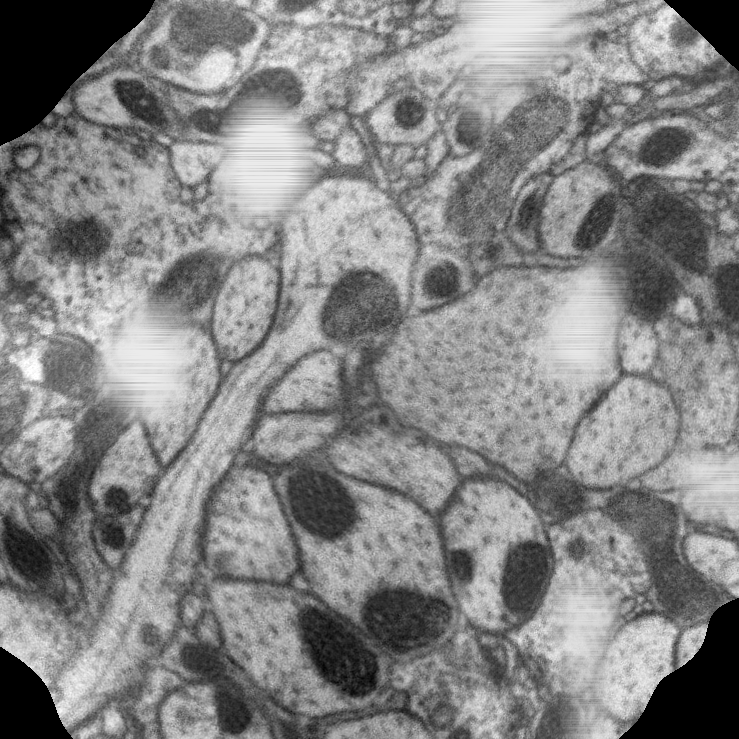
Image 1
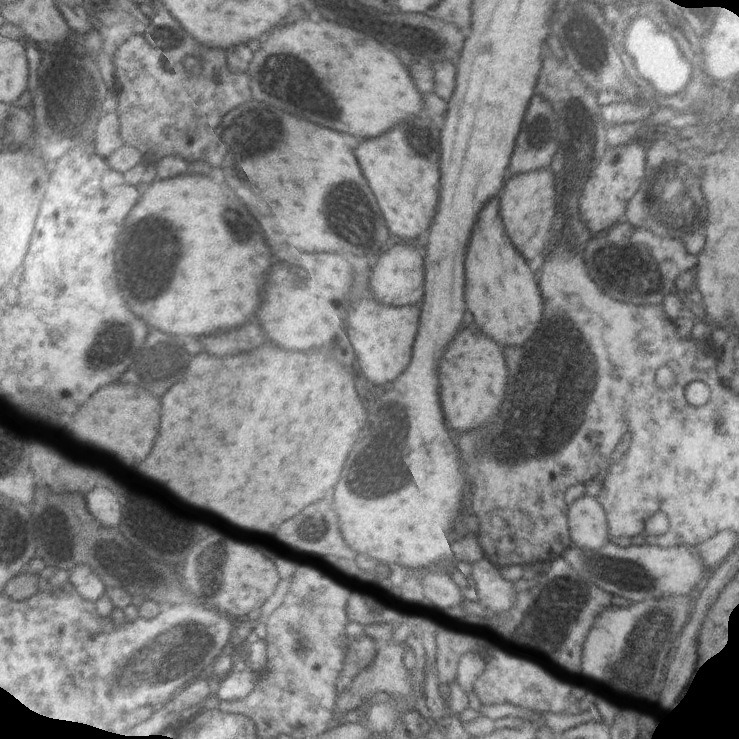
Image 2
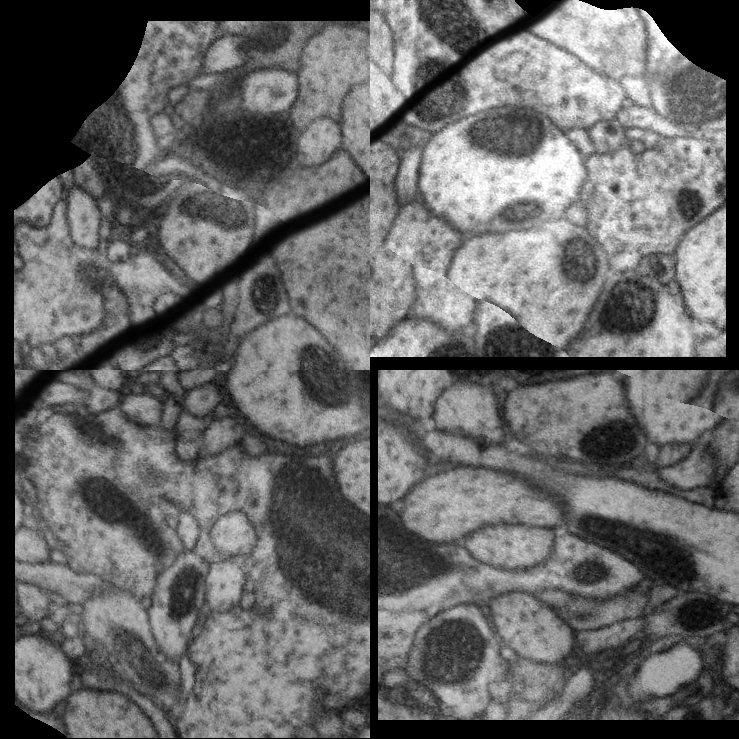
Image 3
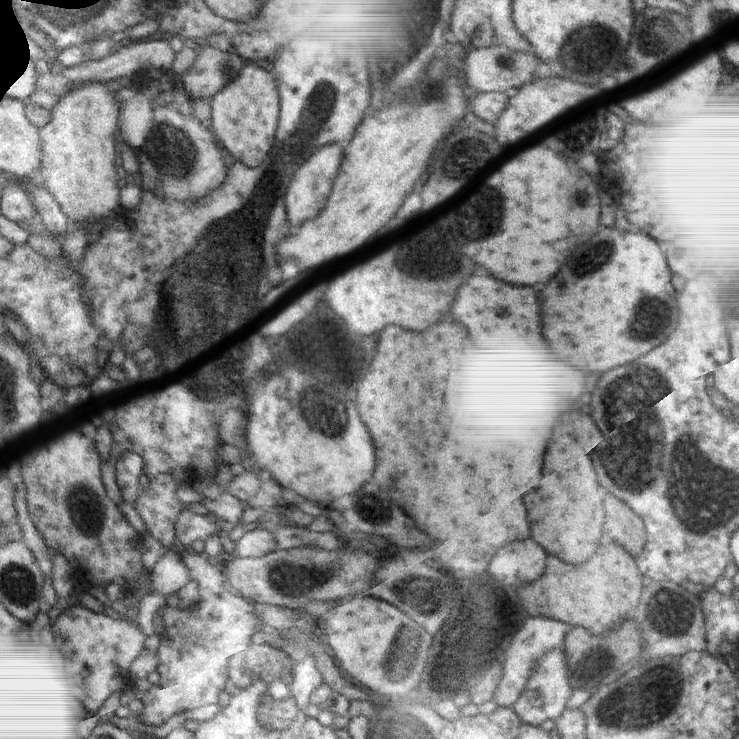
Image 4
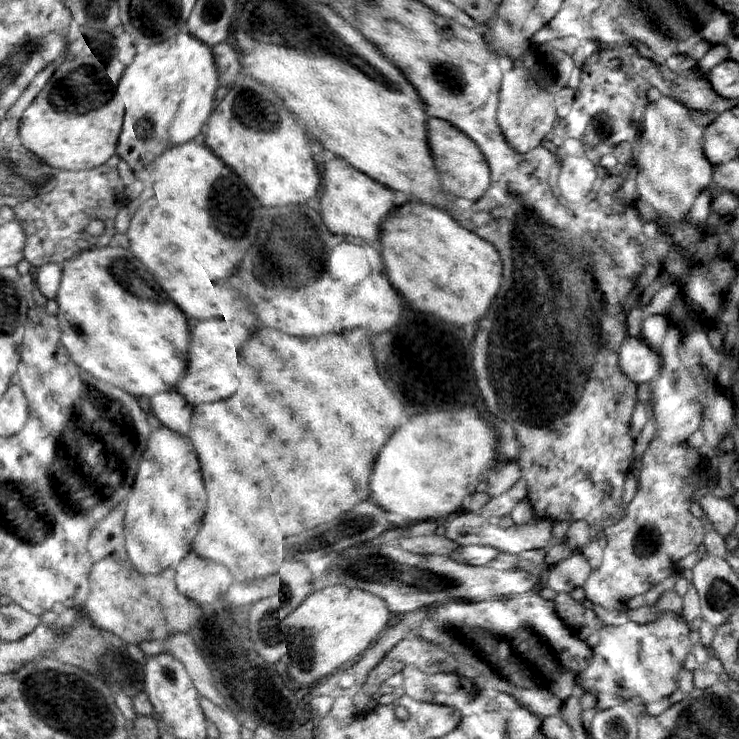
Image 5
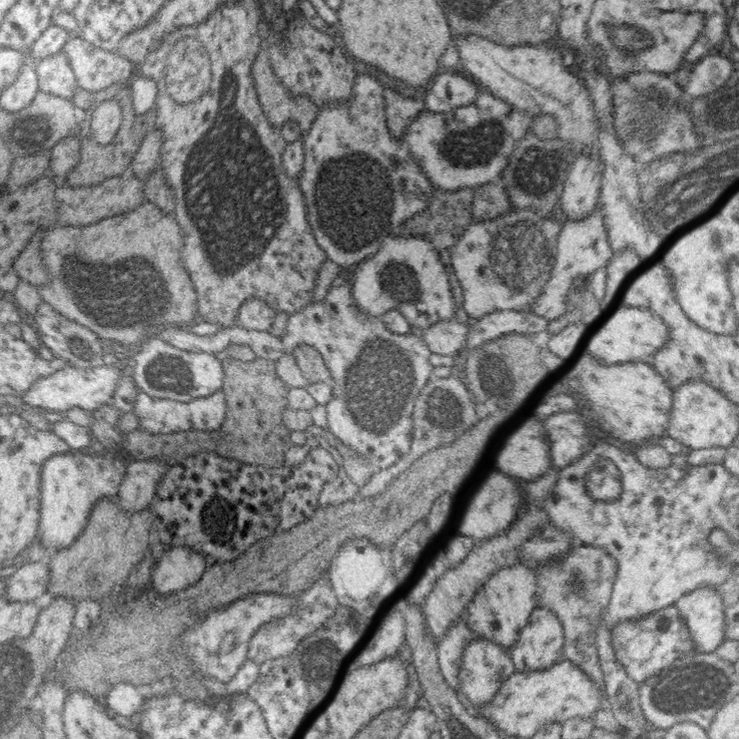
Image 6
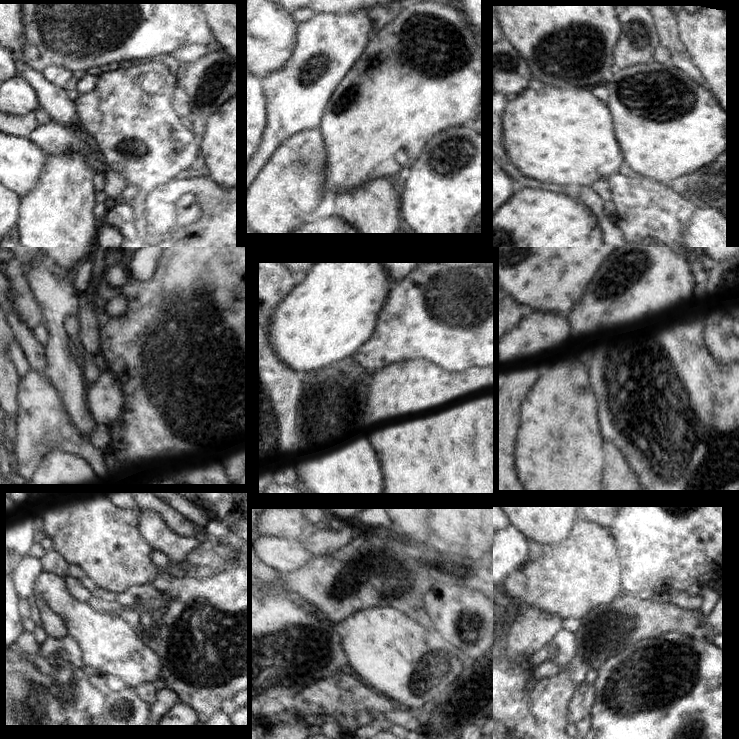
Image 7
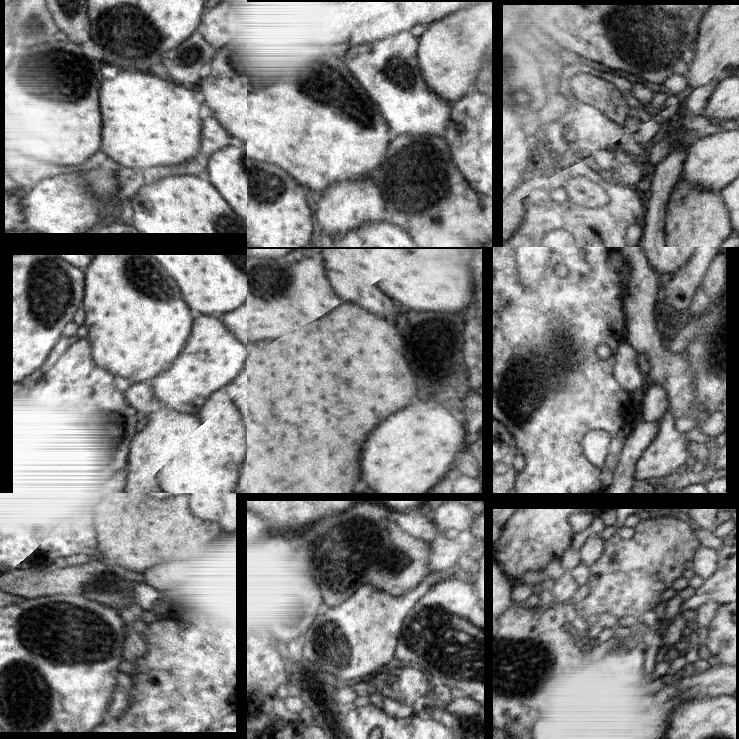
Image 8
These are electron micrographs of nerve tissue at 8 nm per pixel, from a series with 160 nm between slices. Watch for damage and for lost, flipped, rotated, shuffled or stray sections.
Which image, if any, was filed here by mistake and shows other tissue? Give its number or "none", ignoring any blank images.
6

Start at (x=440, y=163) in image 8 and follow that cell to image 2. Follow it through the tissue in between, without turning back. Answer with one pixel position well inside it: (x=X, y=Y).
(x=529, y=203)

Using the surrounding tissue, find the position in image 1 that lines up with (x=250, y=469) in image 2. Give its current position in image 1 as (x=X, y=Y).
(x=494, y=361)

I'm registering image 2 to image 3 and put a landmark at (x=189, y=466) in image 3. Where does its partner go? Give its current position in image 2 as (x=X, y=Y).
(x=484, y=570)

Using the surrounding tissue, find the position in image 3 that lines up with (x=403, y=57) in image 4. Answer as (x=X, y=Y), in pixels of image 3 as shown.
(x=660, y=536)

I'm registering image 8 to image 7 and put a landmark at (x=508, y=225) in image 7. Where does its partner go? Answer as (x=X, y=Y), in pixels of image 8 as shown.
(x=218, y=211)

